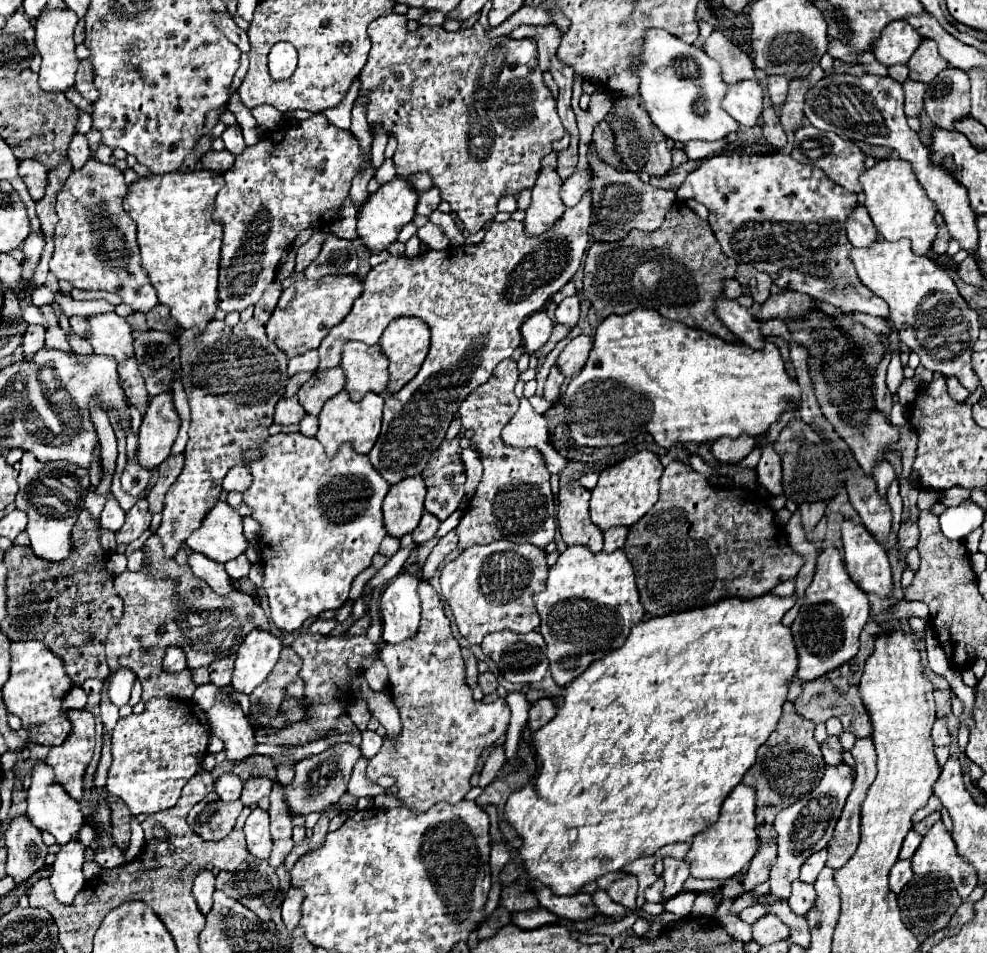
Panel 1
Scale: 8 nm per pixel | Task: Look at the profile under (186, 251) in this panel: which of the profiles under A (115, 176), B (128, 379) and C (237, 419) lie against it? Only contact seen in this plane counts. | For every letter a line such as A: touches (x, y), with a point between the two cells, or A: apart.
A: touches (138, 246)
B: apart
C: touches (197, 329)

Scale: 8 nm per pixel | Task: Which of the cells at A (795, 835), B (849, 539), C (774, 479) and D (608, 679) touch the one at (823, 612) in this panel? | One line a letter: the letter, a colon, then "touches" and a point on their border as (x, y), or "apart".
A: apart
B: touches (850, 576)
C: apart
D: touches (795, 649)

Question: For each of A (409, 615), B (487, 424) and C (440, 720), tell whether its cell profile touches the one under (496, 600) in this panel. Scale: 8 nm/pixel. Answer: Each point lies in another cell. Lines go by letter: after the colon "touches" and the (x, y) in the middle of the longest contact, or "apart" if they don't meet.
A: apart
B: touches (506, 540)
C: touches (442, 600)

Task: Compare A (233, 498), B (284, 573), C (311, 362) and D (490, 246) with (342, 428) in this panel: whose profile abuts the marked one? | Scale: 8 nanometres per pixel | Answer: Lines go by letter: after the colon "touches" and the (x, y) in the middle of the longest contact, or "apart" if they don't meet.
A: apart
B: touches (338, 448)
C: apart
D: touches (381, 423)

